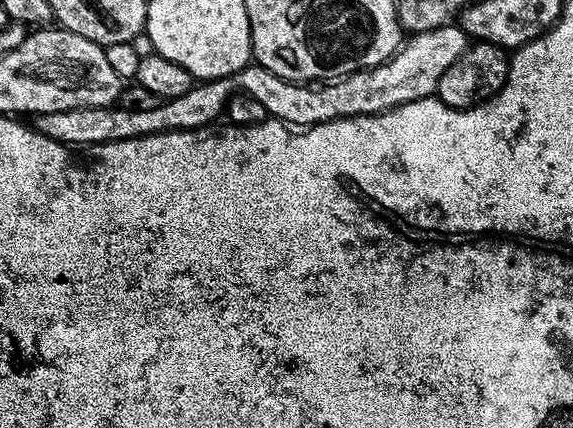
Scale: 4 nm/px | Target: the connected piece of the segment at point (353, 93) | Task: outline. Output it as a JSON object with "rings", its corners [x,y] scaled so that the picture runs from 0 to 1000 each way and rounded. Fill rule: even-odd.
{"rings":[[[784,51],[775,63],[764,63],[754,72],[735,72],[719,79],[698,107],[696,117],[665,152],[640,157],[635,166],[618,166],[614,175],[600,175],[597,185],[557,189],[545,199],[536,189],[492,185],[483,180],[483,171],[476,171],[469,161],[457,157],[455,150],[440,143],[400,185],[342,192],[330,208],[330,217],[316,217],[316,227],[283,234],[267,255],[218,255],[206,245],[106,255],[99,264],[79,264],[77,269],[59,271],[58,294],[63,306],[68,306],[79,320],[86,320],[101,334],[112,334],[115,343],[150,348],[168,343],[178,334],[195,334],[197,329],[251,325],[262,315],[279,315],[290,306],[346,306],[366,299],[373,290],[368,285],[380,269],[387,271],[391,266],[400,234],[412,217],[422,217],[442,236],[450,236],[455,245],[462,245],[471,276],[485,278],[487,285],[503,290],[515,301],[534,301],[550,297],[555,287],[572,287],[583,278],[607,278],[625,269],[656,269],[667,259],[707,245],[714,236],[754,229],[759,222],[759,210],[770,189],[770,180],[777,180],[777,161],[784,161],[784,152],[798,145],[815,121],[817,107],[818,84],[808,75],[808,65],[792,51]]]}

